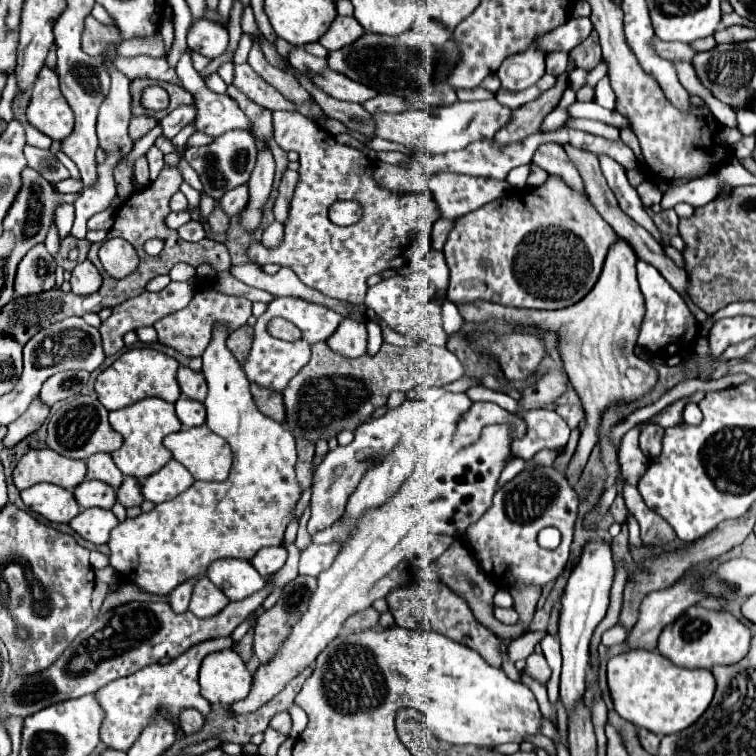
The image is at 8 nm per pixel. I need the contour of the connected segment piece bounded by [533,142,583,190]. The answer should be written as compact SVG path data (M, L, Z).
M547 142L547 144L539 146L539 150L535 150L533 162L535 162L539 168L547 170L549 174L561 176L571 188L583 190L583 180L581 180L577 168L573 166L573 162L567 158L565 150L563 150L559 144Z

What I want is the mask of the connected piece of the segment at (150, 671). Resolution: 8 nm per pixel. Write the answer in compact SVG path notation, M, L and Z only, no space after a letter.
M229 636L205 640L201 644L195 644L193 648L183 652L179 658L171 660L169 664L151 664L151 666L139 670L137 674L119 678L119 680L109 682L107 686L99 688L95 692L95 698L105 712L105 718L103 718L103 724L99 730L101 742L113 750L127 752L131 748L131 744L135 742L135 738L139 738L143 728L147 728L159 712L167 712L167 720L177 728L177 738L183 738L185 734L179 726L179 714L185 708L199 710L203 714L203 718L207 718L207 714L211 714L211 710L213 710L211 704L199 692L199 668L201 668L203 658L213 652L225 650L231 644L233 644L233 640Z

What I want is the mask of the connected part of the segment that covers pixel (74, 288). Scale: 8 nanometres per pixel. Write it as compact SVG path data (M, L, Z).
M85 260L79 262L73 272L71 272L71 292L79 294L79 296L89 296L93 292L97 292L101 286L101 276L97 272L97 268Z

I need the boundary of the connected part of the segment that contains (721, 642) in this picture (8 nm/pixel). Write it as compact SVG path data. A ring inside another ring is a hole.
M691 606L683 612L673 628L663 628L659 636L659 652L671 662L683 668L711 668L717 664L737 664L747 656L751 646L751 630L727 610L707 610L703 606Z

